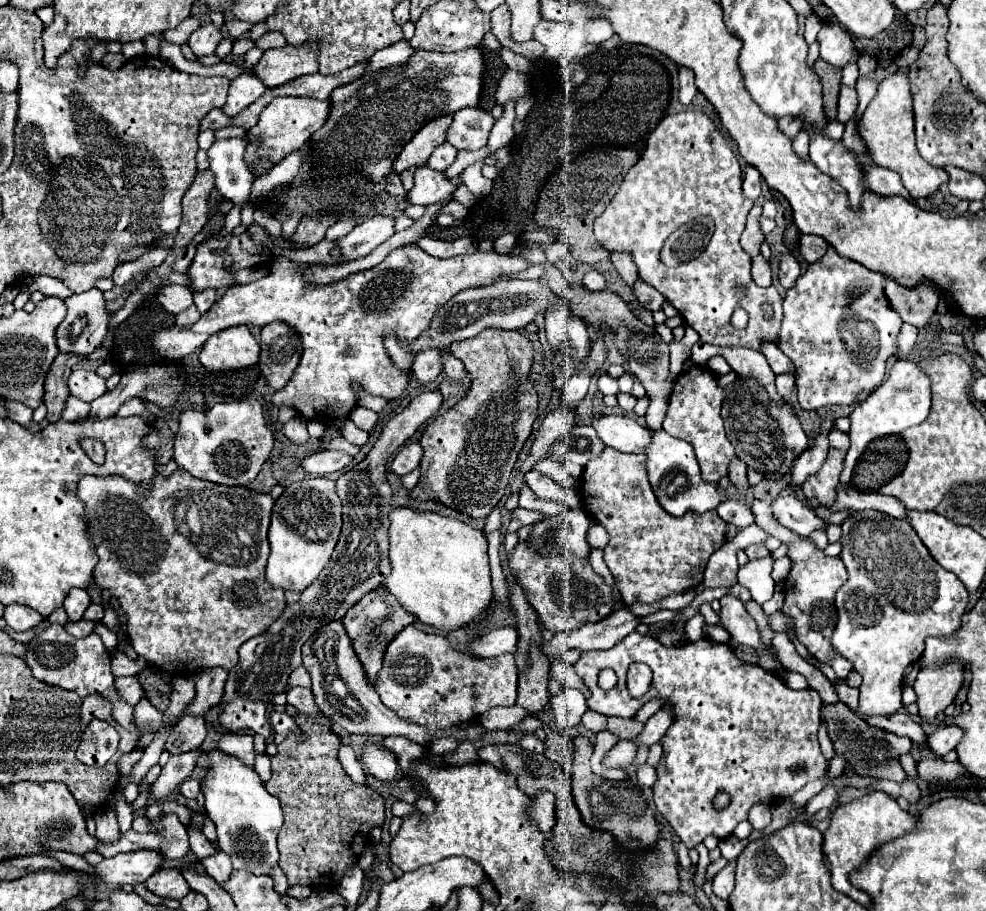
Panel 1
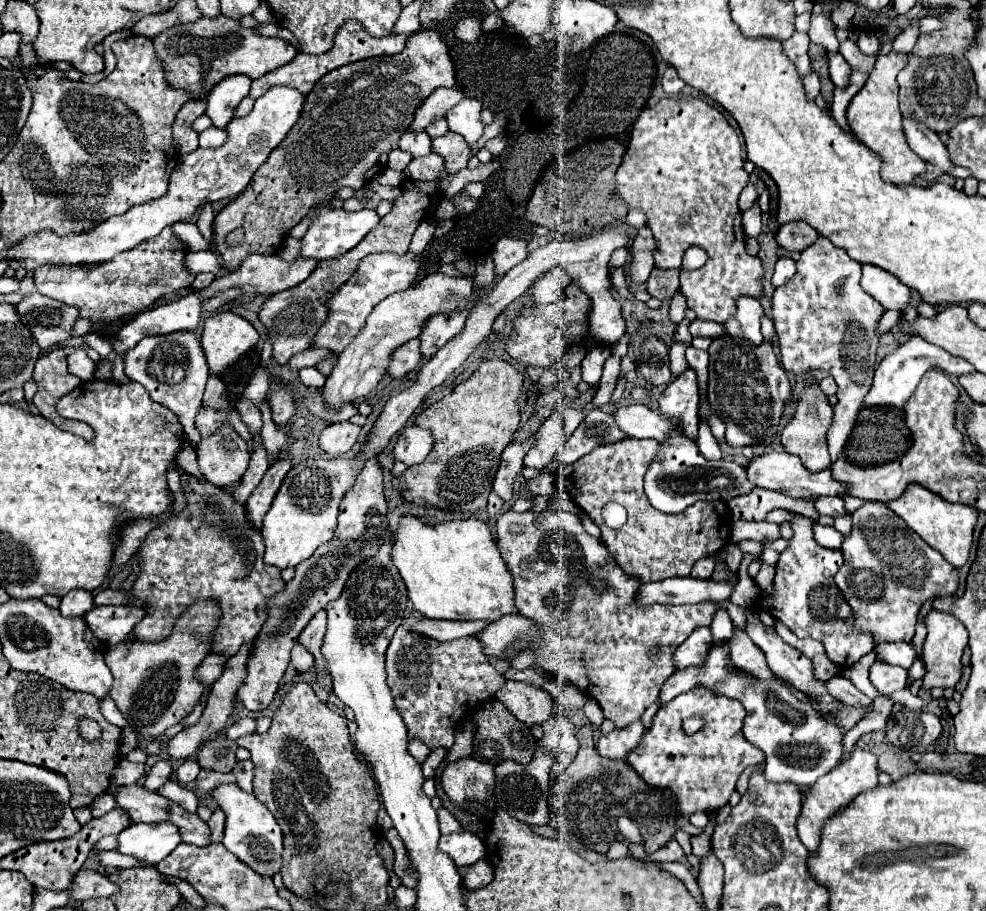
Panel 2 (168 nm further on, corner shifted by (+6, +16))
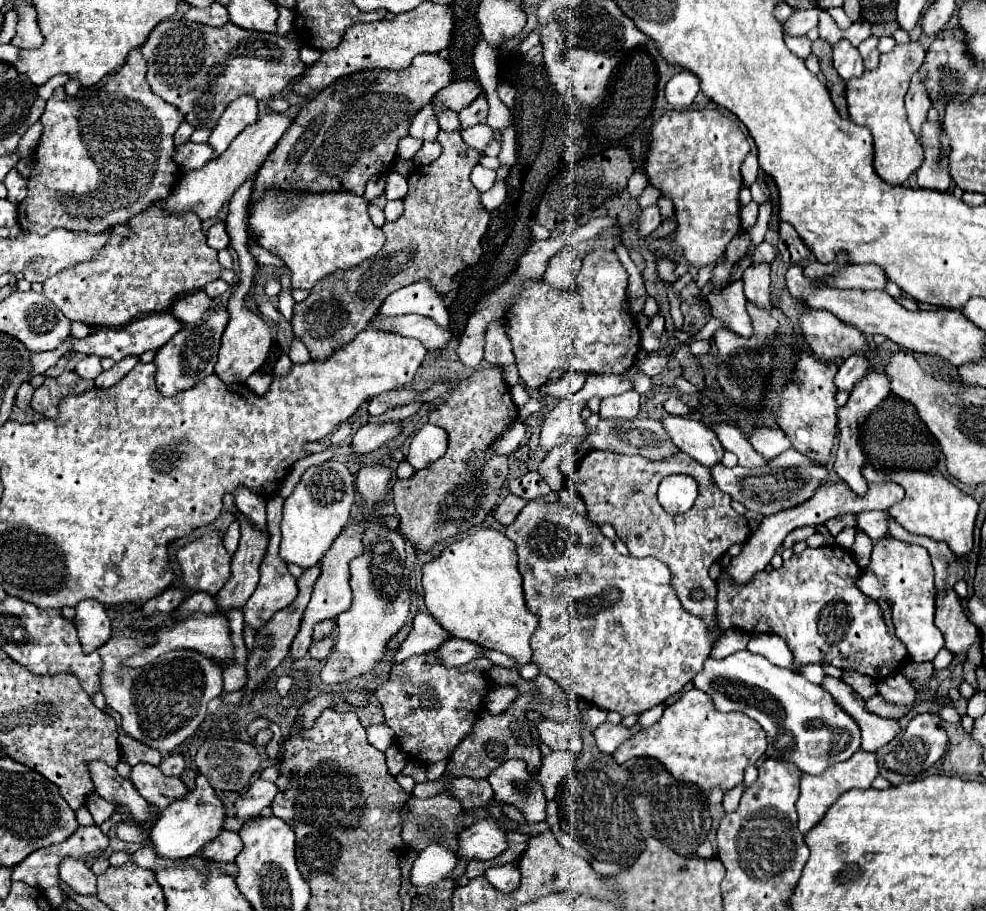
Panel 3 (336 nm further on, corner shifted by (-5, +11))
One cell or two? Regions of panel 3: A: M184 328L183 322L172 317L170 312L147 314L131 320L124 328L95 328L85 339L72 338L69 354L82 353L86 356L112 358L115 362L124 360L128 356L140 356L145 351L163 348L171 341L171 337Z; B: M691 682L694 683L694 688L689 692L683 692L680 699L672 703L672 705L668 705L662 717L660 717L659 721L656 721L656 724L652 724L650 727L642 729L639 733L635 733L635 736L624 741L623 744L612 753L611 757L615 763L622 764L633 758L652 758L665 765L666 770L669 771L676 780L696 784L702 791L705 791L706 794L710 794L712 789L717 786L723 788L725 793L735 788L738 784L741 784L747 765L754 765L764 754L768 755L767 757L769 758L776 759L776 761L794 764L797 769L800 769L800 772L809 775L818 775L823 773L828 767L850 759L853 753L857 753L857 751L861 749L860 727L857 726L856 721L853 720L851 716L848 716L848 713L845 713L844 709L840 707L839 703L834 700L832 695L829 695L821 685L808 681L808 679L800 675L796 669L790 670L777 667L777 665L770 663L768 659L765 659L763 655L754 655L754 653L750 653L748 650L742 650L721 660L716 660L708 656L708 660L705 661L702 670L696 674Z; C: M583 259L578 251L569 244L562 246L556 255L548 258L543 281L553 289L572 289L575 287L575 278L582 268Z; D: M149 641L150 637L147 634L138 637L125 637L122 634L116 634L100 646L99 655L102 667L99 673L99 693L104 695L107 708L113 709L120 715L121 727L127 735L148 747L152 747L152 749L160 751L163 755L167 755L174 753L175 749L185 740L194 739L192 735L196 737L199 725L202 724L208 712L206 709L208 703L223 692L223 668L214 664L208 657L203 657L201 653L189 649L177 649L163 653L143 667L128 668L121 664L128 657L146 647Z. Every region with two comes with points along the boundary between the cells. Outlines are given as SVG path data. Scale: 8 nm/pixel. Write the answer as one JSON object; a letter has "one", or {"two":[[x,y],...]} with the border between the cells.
{"A":"one","B":{"two":[[694,688],[703,690],[719,710],[740,710],[753,718],[765,733],[766,753]]},"C":"one","D":"one"}

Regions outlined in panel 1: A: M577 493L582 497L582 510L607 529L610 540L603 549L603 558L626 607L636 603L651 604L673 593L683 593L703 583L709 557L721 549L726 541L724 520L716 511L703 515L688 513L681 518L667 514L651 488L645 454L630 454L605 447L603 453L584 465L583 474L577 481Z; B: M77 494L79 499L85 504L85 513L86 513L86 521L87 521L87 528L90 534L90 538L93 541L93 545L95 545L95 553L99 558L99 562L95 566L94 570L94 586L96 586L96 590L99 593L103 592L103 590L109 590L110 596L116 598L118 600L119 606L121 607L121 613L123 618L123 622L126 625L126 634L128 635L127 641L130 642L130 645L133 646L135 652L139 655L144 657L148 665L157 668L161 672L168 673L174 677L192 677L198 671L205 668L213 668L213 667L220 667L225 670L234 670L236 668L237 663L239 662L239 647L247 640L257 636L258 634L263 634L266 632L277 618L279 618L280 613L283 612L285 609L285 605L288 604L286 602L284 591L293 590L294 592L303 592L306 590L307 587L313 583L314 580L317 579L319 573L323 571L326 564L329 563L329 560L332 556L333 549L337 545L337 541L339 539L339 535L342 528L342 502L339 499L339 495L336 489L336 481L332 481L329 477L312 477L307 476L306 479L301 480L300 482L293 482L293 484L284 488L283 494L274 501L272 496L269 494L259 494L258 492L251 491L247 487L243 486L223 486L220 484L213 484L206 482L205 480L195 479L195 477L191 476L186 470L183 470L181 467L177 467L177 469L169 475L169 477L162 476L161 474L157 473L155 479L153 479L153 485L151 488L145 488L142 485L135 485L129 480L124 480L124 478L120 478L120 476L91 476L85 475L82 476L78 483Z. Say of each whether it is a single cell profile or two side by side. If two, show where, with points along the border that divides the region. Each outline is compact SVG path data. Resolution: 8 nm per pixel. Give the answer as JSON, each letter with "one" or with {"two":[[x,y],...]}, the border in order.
{"A":"one","B":{"two":[[274,501],[267,528],[269,553],[265,564],[265,578],[274,586],[284,590]]}}

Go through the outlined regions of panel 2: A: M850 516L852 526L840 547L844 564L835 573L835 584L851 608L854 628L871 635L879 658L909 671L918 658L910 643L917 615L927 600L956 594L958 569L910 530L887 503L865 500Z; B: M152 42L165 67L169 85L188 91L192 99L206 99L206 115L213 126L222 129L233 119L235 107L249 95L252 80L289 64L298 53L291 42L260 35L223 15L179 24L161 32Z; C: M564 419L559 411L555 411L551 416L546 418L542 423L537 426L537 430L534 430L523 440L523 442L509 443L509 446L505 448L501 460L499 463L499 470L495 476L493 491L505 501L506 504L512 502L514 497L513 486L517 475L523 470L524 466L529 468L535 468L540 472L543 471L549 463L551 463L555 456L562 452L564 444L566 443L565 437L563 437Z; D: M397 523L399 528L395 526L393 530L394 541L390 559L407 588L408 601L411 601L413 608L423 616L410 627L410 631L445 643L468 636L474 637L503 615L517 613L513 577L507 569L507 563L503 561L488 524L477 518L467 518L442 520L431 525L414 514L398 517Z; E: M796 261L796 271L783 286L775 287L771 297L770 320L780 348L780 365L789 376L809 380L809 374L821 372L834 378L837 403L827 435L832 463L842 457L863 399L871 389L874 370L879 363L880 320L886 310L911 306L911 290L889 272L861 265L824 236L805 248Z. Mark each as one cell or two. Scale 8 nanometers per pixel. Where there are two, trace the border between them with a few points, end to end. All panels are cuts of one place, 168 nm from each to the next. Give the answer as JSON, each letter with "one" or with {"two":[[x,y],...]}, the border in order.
{"A":{"two":[[909,643],[886,642],[876,650]]},"B":{"two":[[252,79],[245,74],[225,75],[205,95],[206,98]]},"C":{"two":[[537,430],[536,440],[524,456],[524,465]]},"D":{"two":[[423,617],[458,619],[493,621]]},"E":{"two":[[862,265],[860,285],[886,309]]}}

